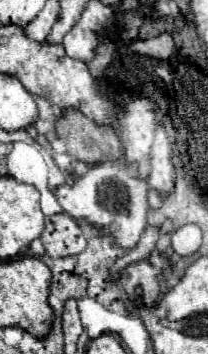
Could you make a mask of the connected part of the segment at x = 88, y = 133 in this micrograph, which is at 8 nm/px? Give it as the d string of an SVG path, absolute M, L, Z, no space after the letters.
M65 108L55 122L59 138L67 144L67 152L87 164L119 156L119 140L111 126L99 126L77 108Z

